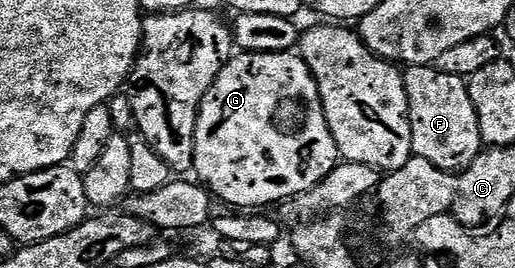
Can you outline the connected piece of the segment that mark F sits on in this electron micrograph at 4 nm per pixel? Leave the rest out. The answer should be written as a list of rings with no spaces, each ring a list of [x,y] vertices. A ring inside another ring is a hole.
[[[414,64],[404,69],[405,89],[409,99],[409,121],[413,135],[413,151],[418,156],[427,158],[437,168],[460,170],[472,163],[483,150],[479,114],[473,105],[466,77],[447,74],[436,66]]]

